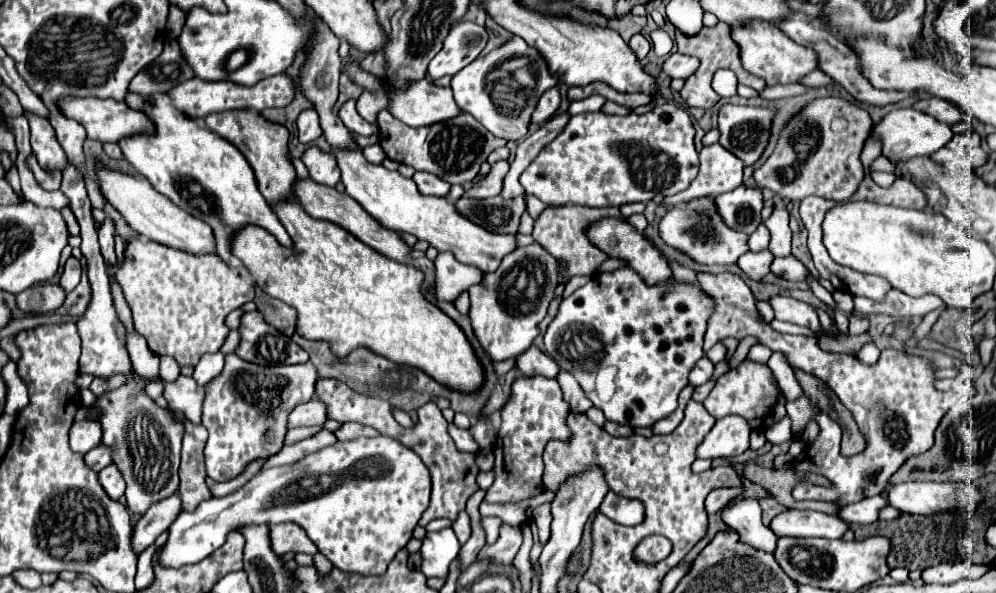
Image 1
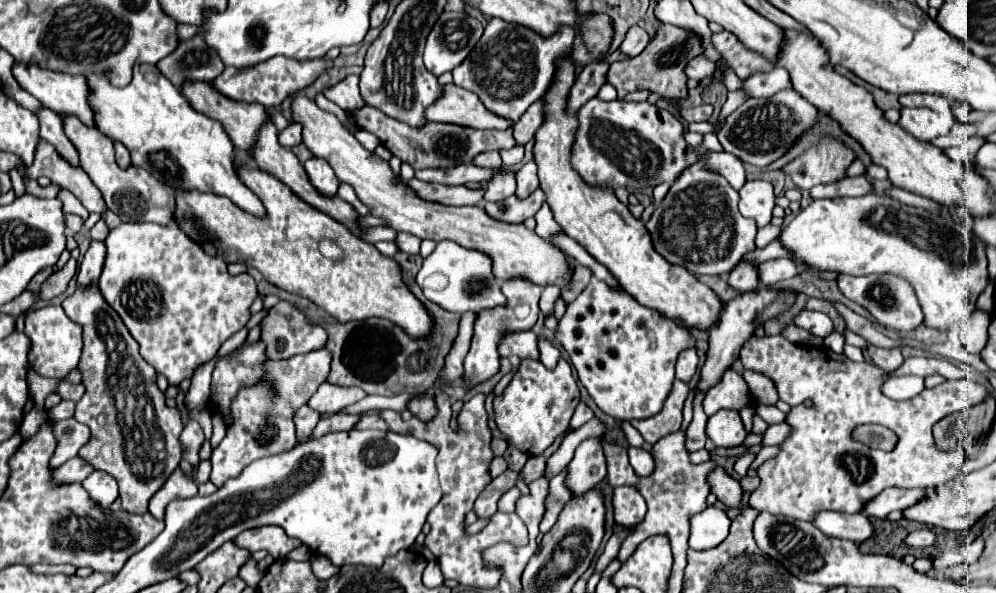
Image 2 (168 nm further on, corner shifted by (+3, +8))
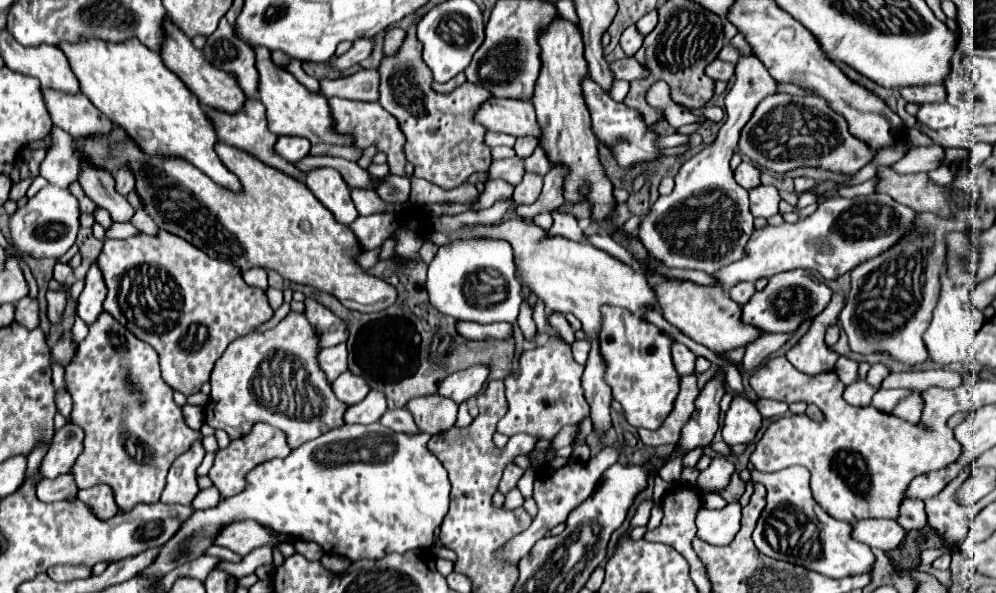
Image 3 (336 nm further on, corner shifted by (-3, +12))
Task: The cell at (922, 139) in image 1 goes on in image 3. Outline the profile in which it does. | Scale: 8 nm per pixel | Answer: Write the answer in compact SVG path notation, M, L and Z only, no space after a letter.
M940 103L940 105L922 105L920 111L916 113L916 121L920 125L926 125L930 129L946 129L950 125L956 123L956 109L948 103Z

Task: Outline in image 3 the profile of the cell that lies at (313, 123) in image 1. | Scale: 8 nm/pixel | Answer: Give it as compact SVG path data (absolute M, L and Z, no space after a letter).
M278 137L278 141L276 141L276 151L278 151L284 159L296 163L296 161L300 161L300 159L304 159L304 157L308 155L308 151L310 151L310 141L304 139L304 137Z

